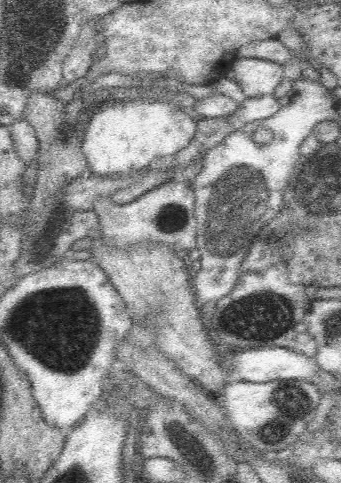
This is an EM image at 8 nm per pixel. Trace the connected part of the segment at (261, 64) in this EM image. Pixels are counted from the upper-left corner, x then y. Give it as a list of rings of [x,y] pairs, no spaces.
[[[238,56],[230,68],[236,72],[236,82],[242,86],[242,92],[250,100],[272,96],[276,88],[286,80],[284,66],[272,60]]]

